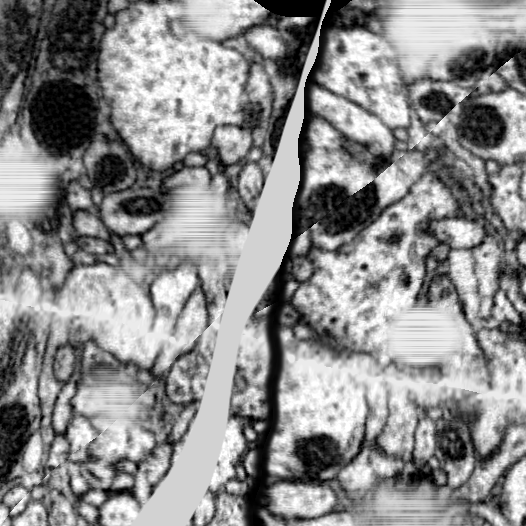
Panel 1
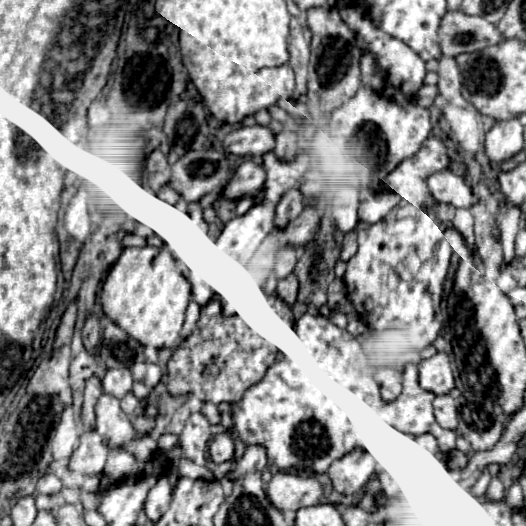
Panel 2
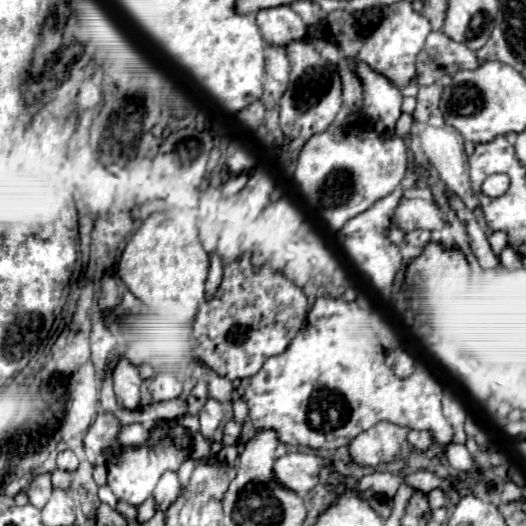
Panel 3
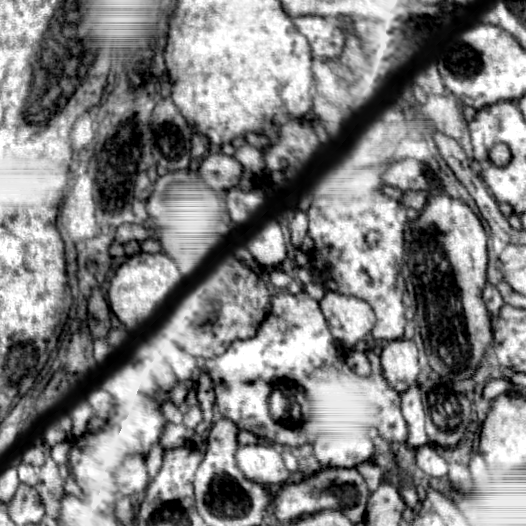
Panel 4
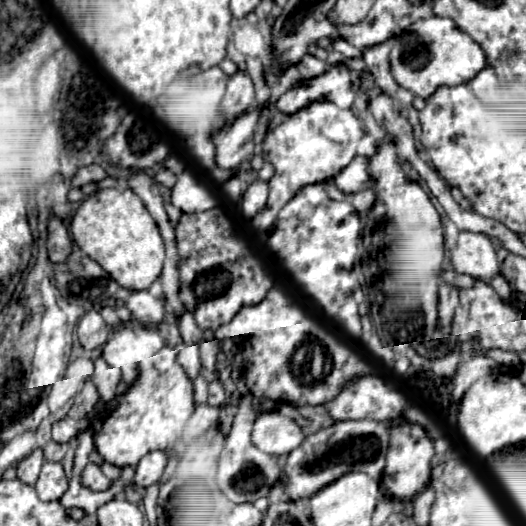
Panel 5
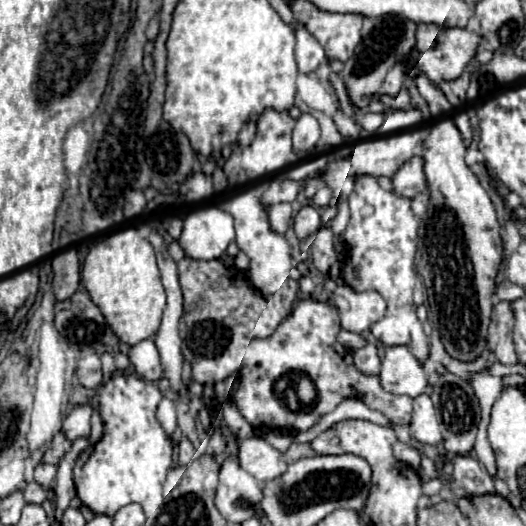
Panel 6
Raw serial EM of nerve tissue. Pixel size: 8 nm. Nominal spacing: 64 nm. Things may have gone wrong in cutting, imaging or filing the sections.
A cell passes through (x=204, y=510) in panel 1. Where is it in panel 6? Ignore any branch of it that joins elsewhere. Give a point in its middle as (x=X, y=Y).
(x=130, y=517)

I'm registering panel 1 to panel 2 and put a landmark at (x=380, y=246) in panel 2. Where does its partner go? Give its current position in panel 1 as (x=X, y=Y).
(x=338, y=274)

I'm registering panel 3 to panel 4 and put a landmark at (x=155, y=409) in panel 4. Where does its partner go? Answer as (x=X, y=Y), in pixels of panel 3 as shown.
(x=190, y=435)

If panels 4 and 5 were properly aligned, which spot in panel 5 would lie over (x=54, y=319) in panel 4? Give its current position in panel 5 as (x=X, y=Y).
(x=18, y=257)

